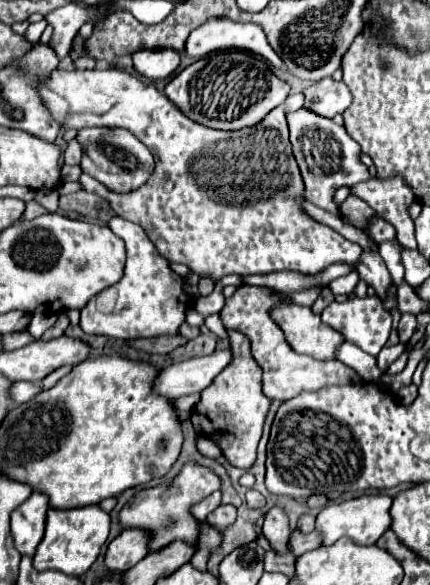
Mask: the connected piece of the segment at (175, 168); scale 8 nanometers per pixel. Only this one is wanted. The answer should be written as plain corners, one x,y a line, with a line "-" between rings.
93,68
93,70
51,70
47,74
45,80
41,80
37,84
37,90
39,90
39,96
43,100
43,106
51,112
51,116
55,118
55,122
61,126
61,130
81,130
85,126
109,126
109,128
127,128
129,132
133,132
145,146
149,146
149,150
153,152
155,156
155,172
153,176
149,178
147,184
143,184
139,190
133,190
129,194
115,194
111,190
107,190
101,182
97,182
95,178
87,176
87,174
81,174
79,178
79,184
83,186
85,192
93,192
93,194
99,194
101,198
105,198
111,208
115,210
117,216
121,218
129,218
131,222
139,224
149,240
155,244
155,248
159,250
159,254
163,254
169,262
177,262
177,264
185,264
189,266
195,274
203,276
203,278
211,278
211,280
219,280
227,274
269,274
269,272
275,272
275,270
295,270
295,272
301,272
301,274
317,274
321,272
323,268
327,268
329,264
335,264
335,262
347,262
347,264
353,264
359,256
361,256
361,246
355,244
355,242
349,242
345,240
339,232
335,232
333,228
313,220
307,212
301,210
301,204
303,204
303,178
301,178
301,172
299,172
299,166
293,158
293,152
291,152
291,142
289,142
289,130
287,130
287,122
285,122
285,110
283,106
277,106
273,108
257,126
251,126
251,128
243,128
239,132
223,132
223,130
213,130
213,128
205,128
201,124
195,124
193,120
187,120
187,116
177,108
173,106
167,96
163,92
159,92
153,84
145,84
141,82
139,78
119,70
119,68
105,68
105,70
99,70
99,68

